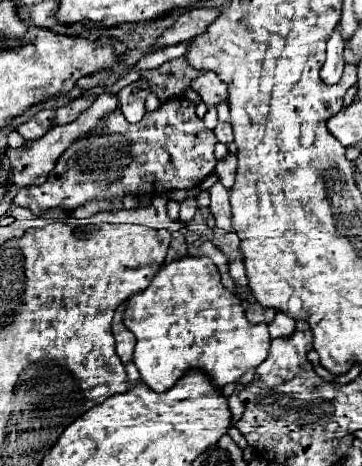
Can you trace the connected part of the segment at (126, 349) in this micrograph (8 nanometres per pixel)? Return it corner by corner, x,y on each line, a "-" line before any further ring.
126,303
116,309
114,321
112,321
112,333
114,333
114,337
116,337
116,353
118,353
120,361
122,361
124,365
128,365
128,363
132,361
132,353
134,353
136,339
134,339
134,335
132,335
132,333
124,327
124,323
122,323
122,311
124,311
124,307
126,307

